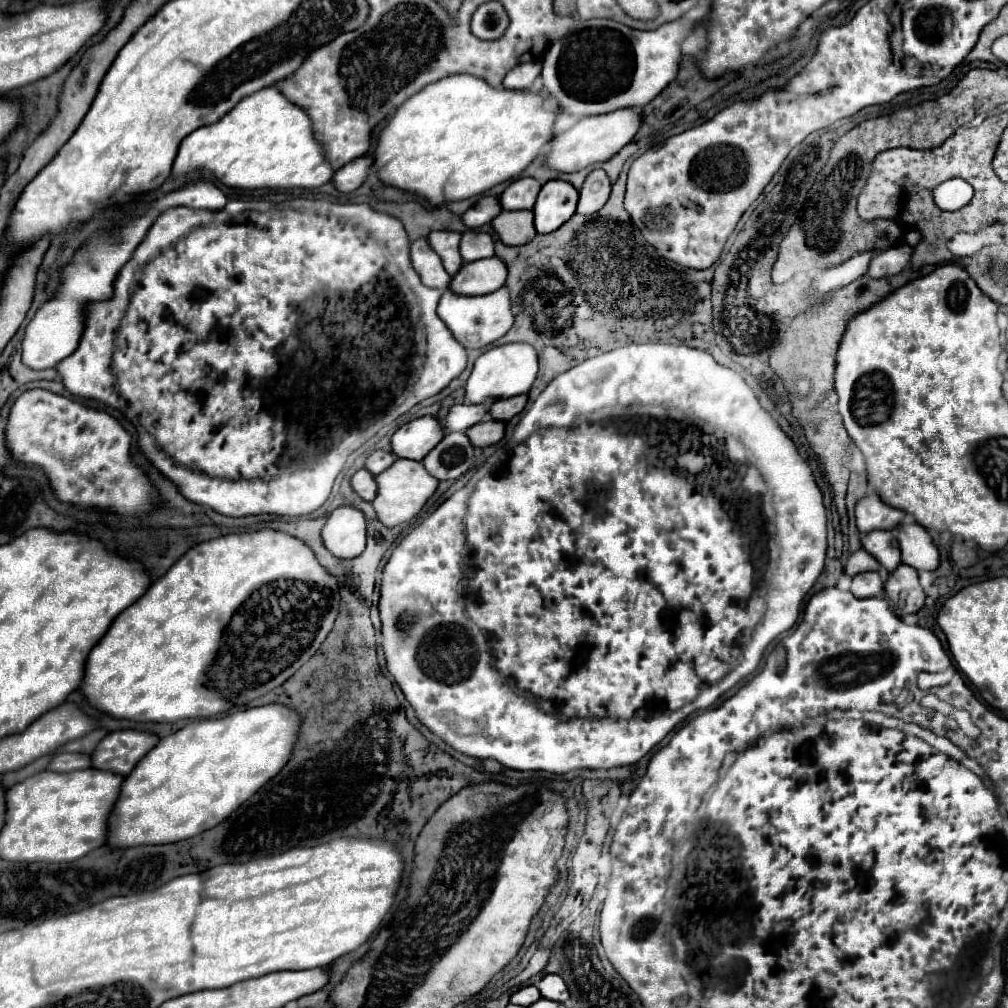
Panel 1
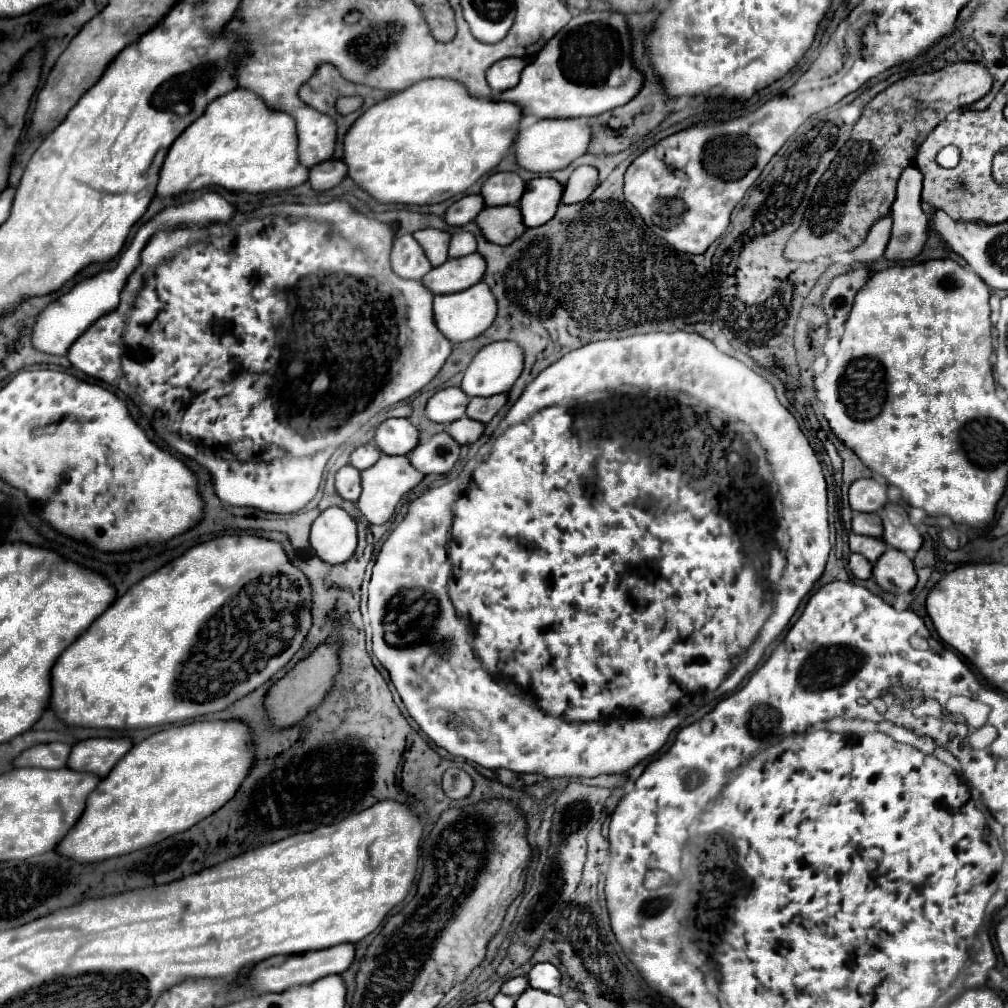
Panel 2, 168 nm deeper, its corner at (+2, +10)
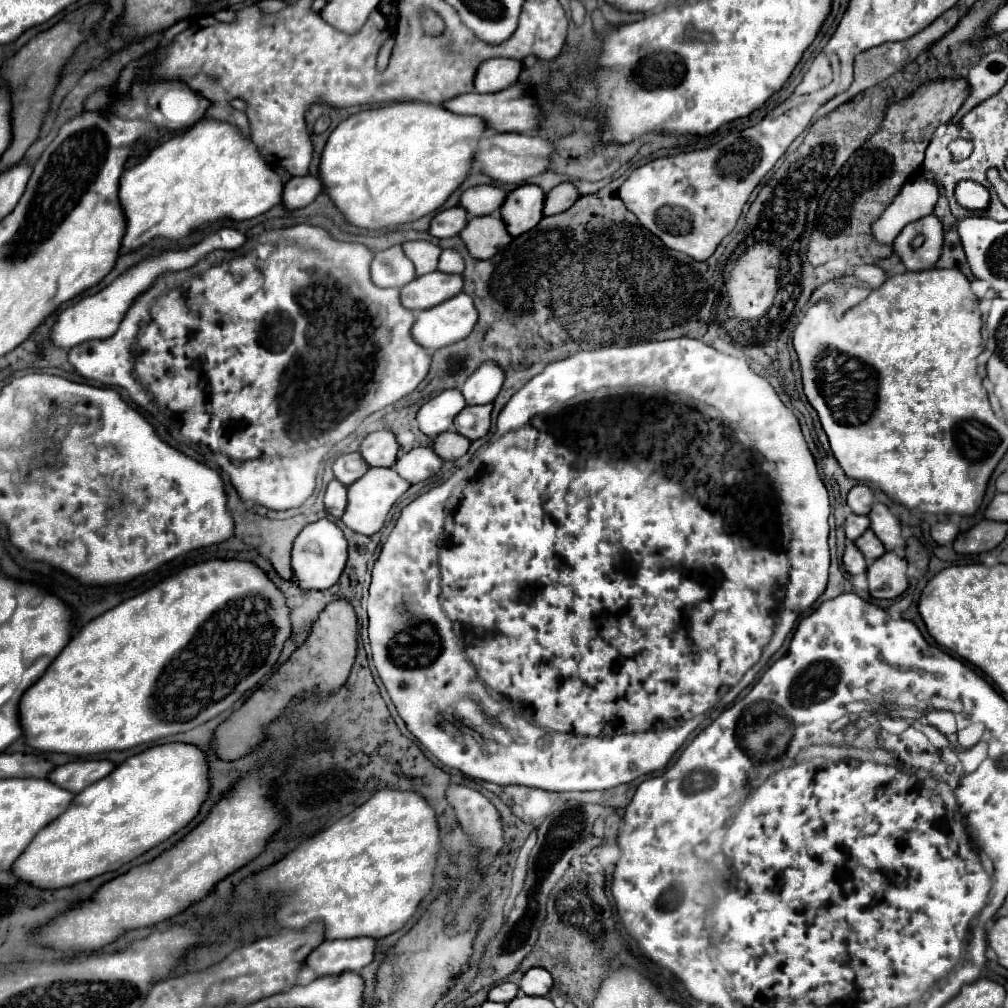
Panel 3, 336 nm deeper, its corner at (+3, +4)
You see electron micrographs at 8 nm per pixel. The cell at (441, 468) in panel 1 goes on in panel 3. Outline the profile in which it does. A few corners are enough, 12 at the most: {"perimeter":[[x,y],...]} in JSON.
{"perimeter":[[414,448],[394,468],[410,484],[438,474],[444,460]]}

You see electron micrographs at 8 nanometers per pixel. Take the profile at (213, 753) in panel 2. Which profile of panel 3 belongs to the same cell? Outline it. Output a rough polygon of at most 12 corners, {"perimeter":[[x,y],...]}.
{"perimeter":[[198,746],[146,748],[18,858],[42,888],[114,872],[188,826]]}

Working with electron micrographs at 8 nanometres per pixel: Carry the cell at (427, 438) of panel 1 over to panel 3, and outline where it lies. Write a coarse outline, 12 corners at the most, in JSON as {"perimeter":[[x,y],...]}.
{"perimeter":[[390,430],[362,440],[360,454],[370,466],[392,466],[400,444]]}

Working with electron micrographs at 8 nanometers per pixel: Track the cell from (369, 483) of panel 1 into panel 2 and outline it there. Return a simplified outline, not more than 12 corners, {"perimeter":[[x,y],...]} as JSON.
{"perimeter":[[343,466],[335,474],[335,490],[343,500],[357,502],[361,472]]}

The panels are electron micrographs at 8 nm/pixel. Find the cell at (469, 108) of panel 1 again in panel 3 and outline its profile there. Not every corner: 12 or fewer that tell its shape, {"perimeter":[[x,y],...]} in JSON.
{"perimeter":[[394,102],[340,122],[320,178],[354,226],[436,212],[480,116]]}

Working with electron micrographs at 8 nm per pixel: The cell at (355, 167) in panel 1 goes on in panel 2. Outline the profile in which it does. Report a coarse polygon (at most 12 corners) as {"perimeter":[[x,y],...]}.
{"perimeter":[[341,160],[309,168],[309,186],[325,192],[347,176]]}

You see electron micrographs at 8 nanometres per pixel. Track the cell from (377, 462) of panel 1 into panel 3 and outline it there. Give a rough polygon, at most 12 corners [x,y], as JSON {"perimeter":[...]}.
{"perimeter":[[360,452],[334,462],[334,476],[350,486],[370,466]]}

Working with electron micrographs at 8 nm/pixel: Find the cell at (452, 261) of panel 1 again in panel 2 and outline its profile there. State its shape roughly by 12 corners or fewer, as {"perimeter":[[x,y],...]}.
{"perimeter":[[425,228],[413,234],[431,266],[449,256],[451,236]]}

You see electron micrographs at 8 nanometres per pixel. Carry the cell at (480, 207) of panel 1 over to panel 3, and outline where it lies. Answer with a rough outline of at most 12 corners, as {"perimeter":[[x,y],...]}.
{"perimeter":[[456,206],[436,214],[428,232],[436,238],[458,236],[468,224]]}

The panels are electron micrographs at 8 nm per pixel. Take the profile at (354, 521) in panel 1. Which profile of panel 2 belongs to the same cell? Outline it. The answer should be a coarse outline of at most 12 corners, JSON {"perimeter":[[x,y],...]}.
{"perimeter":[[343,508],[311,524],[309,544],[323,562],[347,562],[357,524]]}

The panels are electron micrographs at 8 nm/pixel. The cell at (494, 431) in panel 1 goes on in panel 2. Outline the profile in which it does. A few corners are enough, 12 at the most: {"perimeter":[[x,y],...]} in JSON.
{"perimeter":[[465,416],[447,432],[459,444],[473,444],[483,424]]}

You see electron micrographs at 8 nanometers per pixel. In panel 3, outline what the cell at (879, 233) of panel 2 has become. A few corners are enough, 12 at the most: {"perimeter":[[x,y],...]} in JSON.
{"perimeter":[[908,180],[872,224],[880,244],[934,212],[936,184]]}

